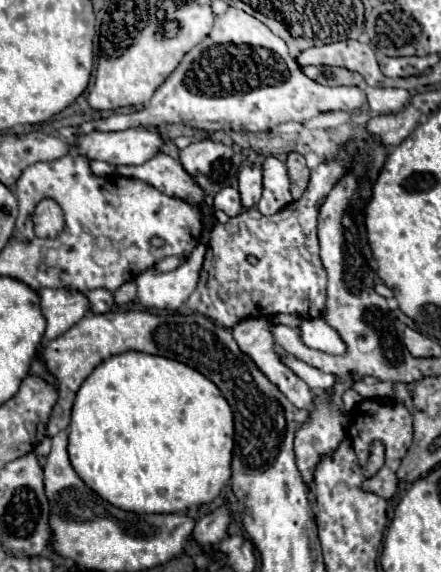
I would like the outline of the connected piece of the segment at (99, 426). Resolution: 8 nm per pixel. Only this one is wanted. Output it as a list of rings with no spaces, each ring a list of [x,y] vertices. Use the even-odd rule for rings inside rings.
[[[124,352],[124,354],[112,356],[110,360],[104,360],[98,368],[94,368],[94,372],[82,382],[82,388],[78,390],[76,398],[78,400],[74,400],[74,406],[72,406],[72,420],[70,420],[70,434],[68,434],[70,462],[74,470],[78,472],[78,476],[84,480],[84,484],[90,486],[106,502],[114,504],[116,508],[136,512],[136,514],[182,512],[190,506],[212,502],[224,488],[226,480],[230,478],[230,460],[232,460],[232,448],[234,448],[234,416],[226,398],[216,388],[216,384],[212,384],[206,376],[202,376],[194,368],[180,364],[176,360],[162,358],[162,356],[152,356],[142,352]]]

